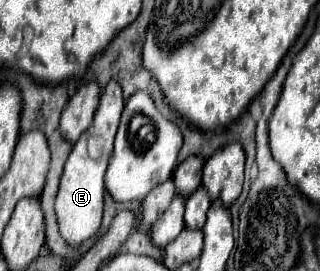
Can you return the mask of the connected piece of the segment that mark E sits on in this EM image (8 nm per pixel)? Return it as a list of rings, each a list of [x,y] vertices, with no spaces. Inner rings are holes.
[[[109,81],[109,85],[103,91],[101,103],[95,111],[93,125],[87,133],[79,137],[79,141],[73,145],[73,151],[65,163],[63,175],[61,175],[61,187],[55,201],[55,213],[61,237],[69,245],[81,245],[89,237],[93,237],[101,225],[101,213],[103,213],[103,193],[105,193],[105,171],[111,161],[113,153],[113,139],[119,127],[121,111],[123,111],[123,93],[117,81]]]

